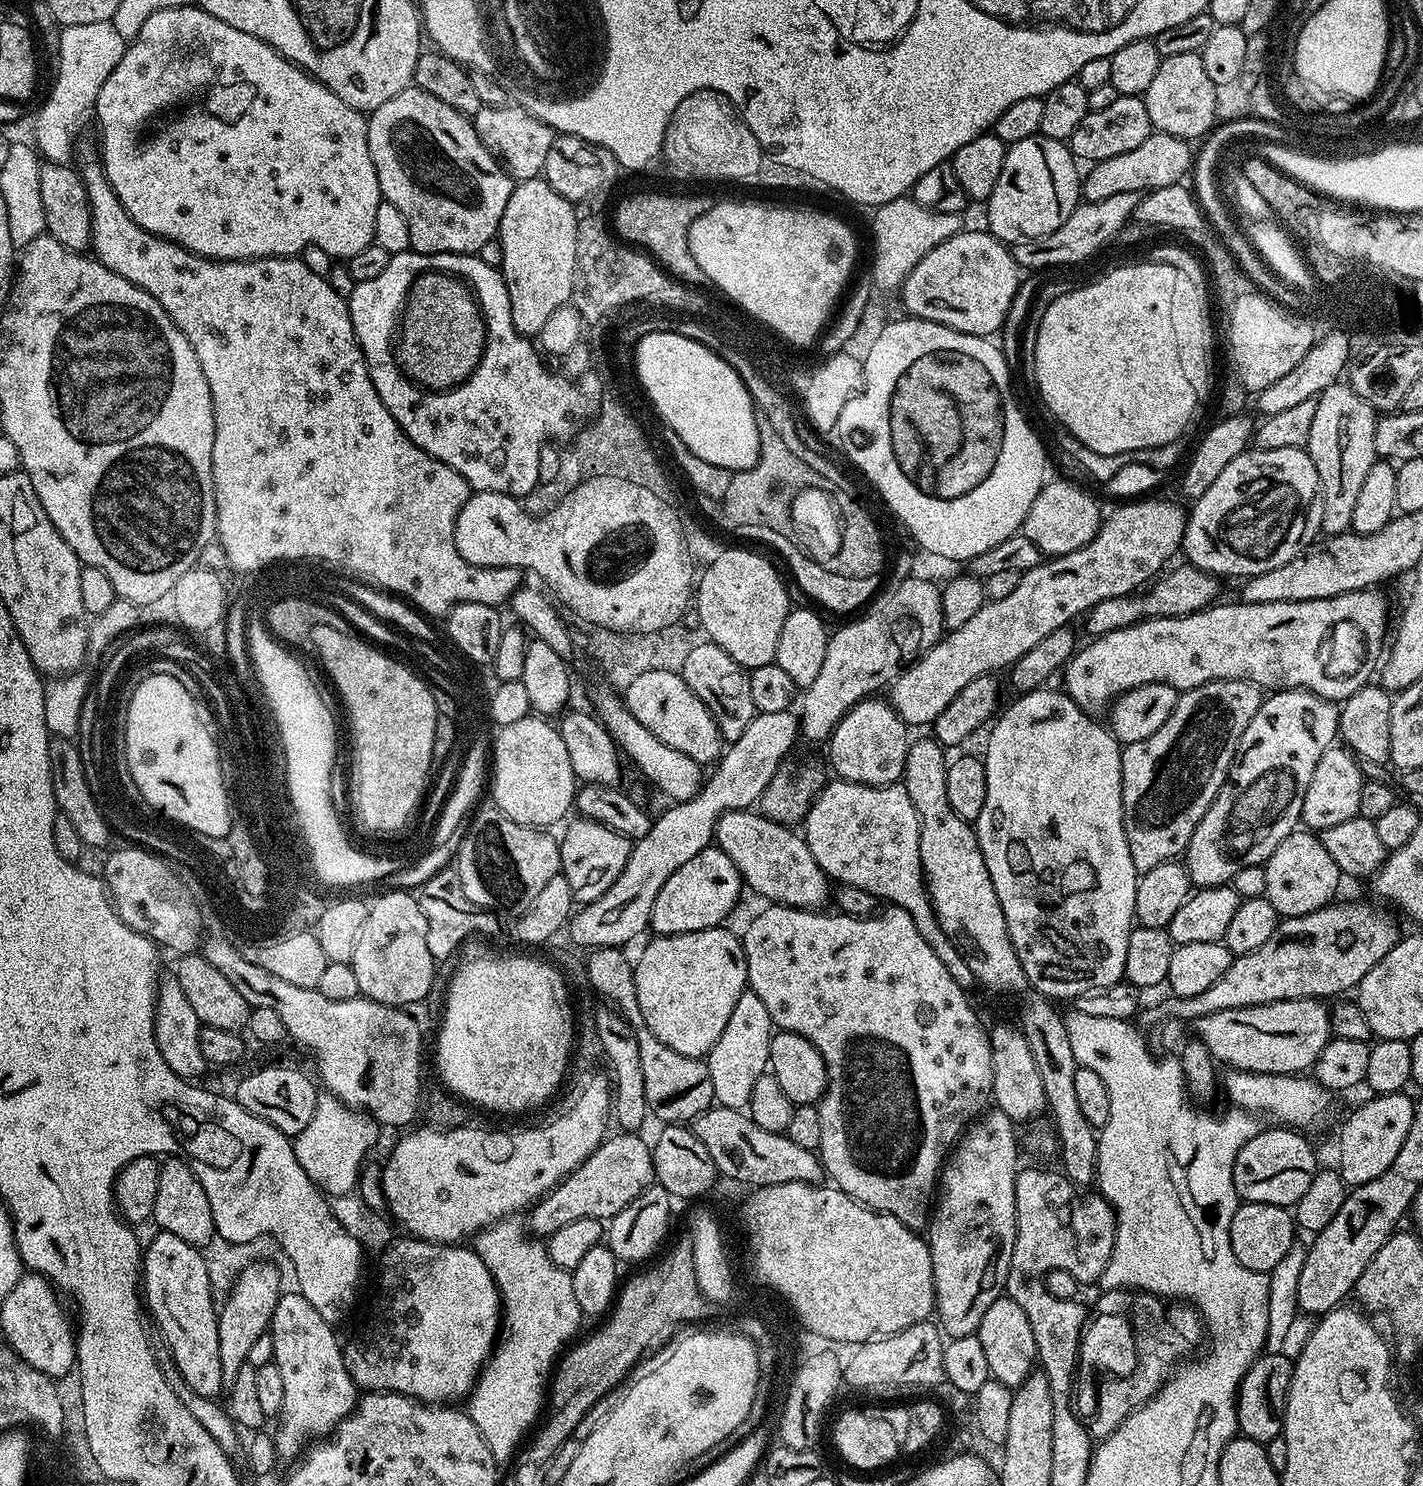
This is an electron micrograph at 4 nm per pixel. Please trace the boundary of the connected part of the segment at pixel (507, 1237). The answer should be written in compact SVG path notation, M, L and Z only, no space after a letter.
M516 1218L497 1220L474 1237L474 1251L490 1270L492 1280L500 1291L502 1331L492 1355L488 1357L488 1363L480 1369L480 1379L470 1393L466 1411L471 1416L474 1426L478 1426L482 1438L486 1438L486 1446L490 1446L490 1454L497 1462L508 1459L511 1461L514 1453L521 1447L520 1439L524 1435L529 1435L528 1427L536 1419L535 1424L541 1419L540 1407L544 1404L544 1387L548 1384L548 1371L557 1363L562 1352L560 1347L575 1334L576 1327L579 1326L580 1320L582 1321L578 1298L574 1298L571 1271L557 1266L550 1258L547 1247L539 1239L531 1235L524 1236L524 1228L518 1221Z

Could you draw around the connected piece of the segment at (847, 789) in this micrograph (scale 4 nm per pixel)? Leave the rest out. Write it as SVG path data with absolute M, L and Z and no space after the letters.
M839 778L831 780L821 787L802 821L802 835L810 846L815 861L827 873L829 879L840 884L857 886L878 900L888 900L884 902L906 910L914 918L918 934L941 959L954 982L957 982L960 988L971 989L970 986L976 982L973 971L966 965L964 955L956 942L942 930L927 894L921 866L920 819L903 783L870 787L868 784L852 783Z

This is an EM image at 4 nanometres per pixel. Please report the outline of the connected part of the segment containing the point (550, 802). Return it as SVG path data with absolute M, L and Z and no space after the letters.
M530 714L526 718L518 718L518 722L510 722L509 724L503 725L497 732L500 733L496 736L496 742L494 738L494 747L490 752L490 776L492 772L492 796L496 799L493 800L495 807L499 808L500 811L505 812L505 814L507 814L514 822L518 822L519 824L529 824L532 828L541 830L552 826L548 824L558 823L568 811L571 813L574 808L574 801L578 791L578 781L574 774L574 770L570 766L570 754L566 754L566 742L562 742L559 727L539 714Z

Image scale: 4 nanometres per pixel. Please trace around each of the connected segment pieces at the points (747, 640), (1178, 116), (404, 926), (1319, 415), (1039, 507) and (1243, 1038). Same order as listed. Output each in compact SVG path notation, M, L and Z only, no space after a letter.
M728 546L702 575L702 584L697 587L695 610L708 635L705 637L726 650L734 662L751 670L775 661L778 634L782 634L782 622L786 622L790 603L775 566L766 557Z
M1199 52L1163 57L1158 66L1158 74L1154 74L1150 86L1143 94L1153 129L1189 142L1195 141L1195 136L1208 136L1217 123L1216 86L1214 82L1210 82L1210 74L1206 74L1206 66L1202 66Z
M388 890L385 893L385 896L380 896L368 904L366 922L362 922L362 930L358 930L358 942L354 946L351 966L358 977L360 995L374 1002L393 1006L416 1006L419 1005L416 1004L419 1000L429 999L438 968L437 961L433 960L430 954L430 946L426 946L426 918L411 891Z
M1337 382L1321 392L1316 400L1314 422L1310 426L1310 438L1306 451L1318 470L1320 493L1324 499L1324 509L1320 519L1320 532L1337 536L1352 527L1354 506L1358 506L1358 493L1370 466L1377 462L1375 428L1378 413L1359 396L1351 383Z
M1049 479L1026 514L1022 534L1030 538L1045 557L1051 558L1065 556L1089 544L1098 534L1101 523L1100 508L1086 489L1068 480Z
M1323 999L1279 1000L1234 1010L1218 1010L1194 1021L1195 1039L1205 1044L1213 1061L1242 1072L1265 1072L1275 1076L1304 1074L1315 1065L1318 1054L1328 1045L1332 1031L1330 1008Z

